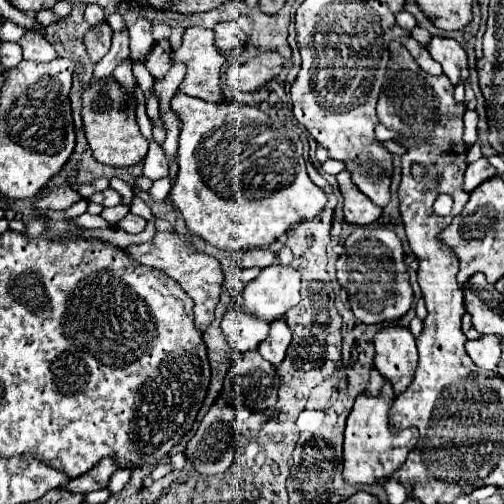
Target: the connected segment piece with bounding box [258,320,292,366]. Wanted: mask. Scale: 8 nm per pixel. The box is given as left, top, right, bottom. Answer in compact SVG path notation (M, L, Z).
M276 320L274 324L270 324L270 336L266 342L262 342L258 346L258 352L272 364L272 366L278 366L282 360L284 360L284 354L286 354L286 348L292 340L292 334L290 334L290 328L284 320Z

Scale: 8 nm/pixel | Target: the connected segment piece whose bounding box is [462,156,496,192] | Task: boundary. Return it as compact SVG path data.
M482 156L482 158L478 158L476 162L472 162L472 164L468 164L468 168L466 168L466 172L464 172L464 190L466 192L472 192L478 184L482 184L482 180L488 180L490 176L494 176L496 174L496 168L488 162L488 158L486 156Z

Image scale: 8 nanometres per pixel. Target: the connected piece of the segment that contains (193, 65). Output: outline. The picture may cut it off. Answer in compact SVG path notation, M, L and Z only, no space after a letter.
M186 28L184 32L184 42L182 46L172 54L174 62L184 62L186 64L186 76L180 84L180 92L188 94L188 96L196 96L200 100L206 102L222 102L222 90L220 90L220 66L226 61L225 56L218 52L218 48L214 46L214 32L206 30L206 28Z

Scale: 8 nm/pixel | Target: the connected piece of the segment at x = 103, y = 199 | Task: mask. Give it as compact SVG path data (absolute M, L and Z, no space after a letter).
M108 188L108 190L104 190L104 192L94 194L90 200L92 200L92 202L98 202L98 204L102 204L102 206L116 206L116 204L122 202L122 196L120 196L116 190Z

